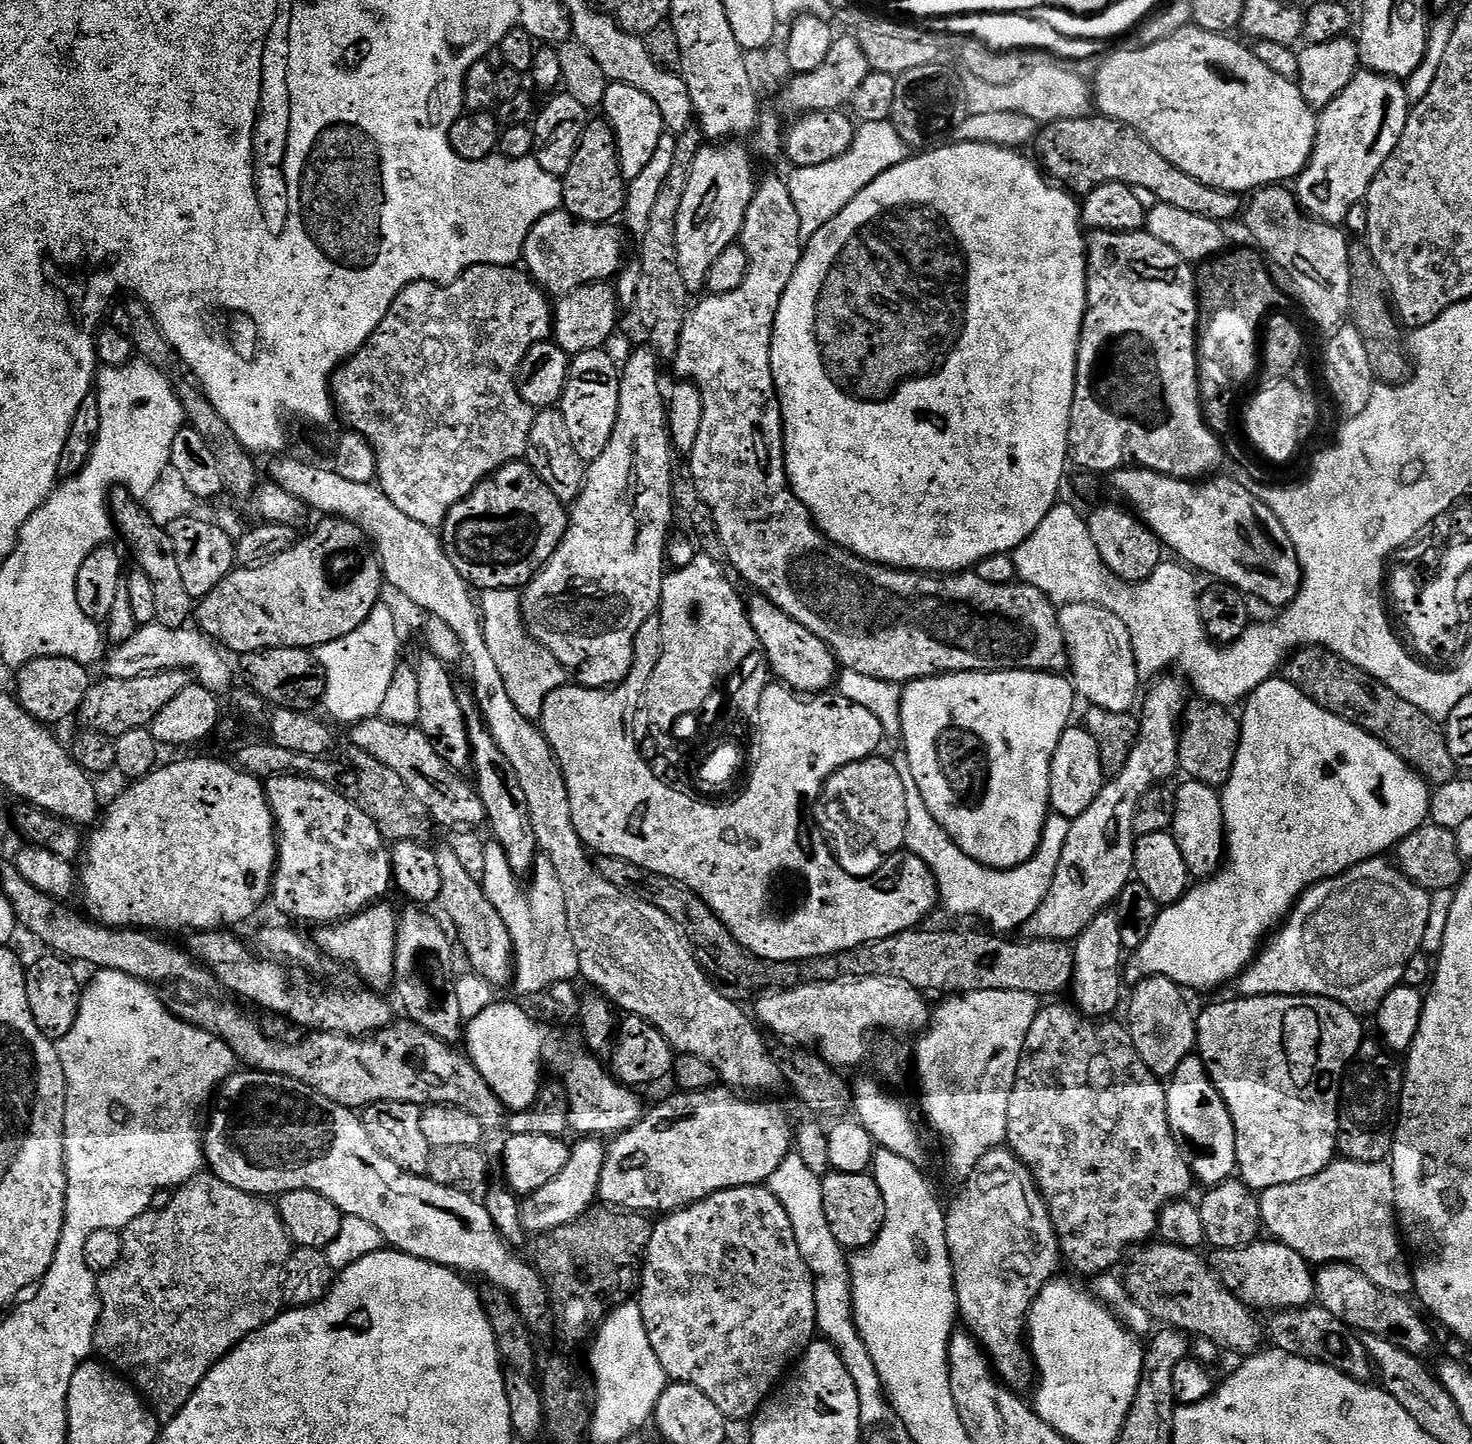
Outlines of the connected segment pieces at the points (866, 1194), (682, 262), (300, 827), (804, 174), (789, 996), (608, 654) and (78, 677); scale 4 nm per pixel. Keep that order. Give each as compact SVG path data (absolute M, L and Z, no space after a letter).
M829 1171L822 1179L822 1202L826 1205L826 1222L830 1222L830 1231L845 1250L869 1248L886 1222L886 1202L882 1190L878 1190L876 1177L871 1174Z
M720 142L701 148L682 194L676 223L676 253L682 282L692 294L704 288L714 258L739 241L746 210L756 193L758 180L752 177L752 156L740 144L743 143Z
M273 776L264 784L264 792L268 796L268 804L272 807L272 816L276 819L276 872L272 875L271 903L276 903L280 912L293 916L296 920L305 920L311 926L334 924L337 920L345 920L348 916L357 916L363 908L368 908L374 903L383 901L384 896L393 887L392 882L392 853L378 826L354 802L350 802L342 794L338 794L330 786L317 780L309 780L307 776Z
M891 121L868 122L857 127L851 147L838 158L824 162L820 166L795 167L790 178L787 177L786 183L797 209L801 241L806 242L813 237L830 218L837 216L874 178L900 165L911 155L912 149L901 138Z
M861 976L856 979L841 978L817 984L800 984L797 988L765 991L763 994L757 995L755 1000L755 1019L769 1033L771 1033L770 1031L777 1032L778 1035L785 1036L788 1040L800 1039L804 1043L801 1045L811 1046L827 1064L837 1070L852 1068L855 1064L862 1063L863 1060L865 1063L866 1040L864 1044L864 1035L867 1032L876 1034L881 1030L887 1030L892 1034L908 1034L904 1032L920 1034L927 1029L930 1023L930 1004L928 1008L927 1002L924 1001L927 1000L925 993L910 986L910 982L901 982L898 978Z
M651 347L636 348L628 356L628 361L620 368L620 389L618 390L618 422L614 422L614 434L610 434L610 442L606 450L598 454L596 460L587 465L584 473L584 489L571 505L568 513L568 529L554 554L546 561L540 573L523 589L520 602L521 614L527 633L537 640L545 650L549 651L561 663L564 669L574 677L575 683L583 688L610 688L620 684L628 677L632 665L632 651L638 642L640 631L648 619L657 615L662 594L662 582L666 575L666 547L670 539L668 527L674 520L674 505L672 503L672 456L674 449L668 439L668 414L666 411L666 392L660 389L660 367L657 353Z
M47 656L26 662L15 673L16 688L14 695L20 706L45 726L56 726L59 720L68 720L79 713L80 708L89 699L88 687L92 680L85 665L61 656Z

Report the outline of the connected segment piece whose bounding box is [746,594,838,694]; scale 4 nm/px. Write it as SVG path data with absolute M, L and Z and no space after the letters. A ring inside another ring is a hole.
M753 595L753 600L747 601L748 617L754 626L754 634L760 640L762 656L768 659L772 672L777 681L794 689L796 692L815 694L827 692L837 683L838 665L836 655L818 634L812 634L790 614L778 610L774 602L770 602L762 595Z

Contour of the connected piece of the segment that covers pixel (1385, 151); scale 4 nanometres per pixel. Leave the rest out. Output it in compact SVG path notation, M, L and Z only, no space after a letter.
M1357 71L1356 77L1330 102L1330 106L1319 109L1316 122L1316 141L1308 164L1294 181L1296 200L1309 216L1324 224L1340 226L1345 223L1350 208L1361 203L1367 197L1372 180L1382 170L1386 158L1394 154L1402 130L1406 130L1410 101L1405 85L1391 76L1380 76L1377 72Z

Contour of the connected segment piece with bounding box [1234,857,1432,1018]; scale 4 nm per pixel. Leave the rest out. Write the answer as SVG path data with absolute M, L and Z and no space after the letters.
M1385 857L1367 860L1333 880L1307 888L1256 959L1240 973L1234 984L1240 991L1237 993L1241 997L1325 996L1361 1018L1375 1015L1390 990L1403 983L1407 962L1421 951L1432 901L1431 893L1410 882L1391 861L1386 861Z

